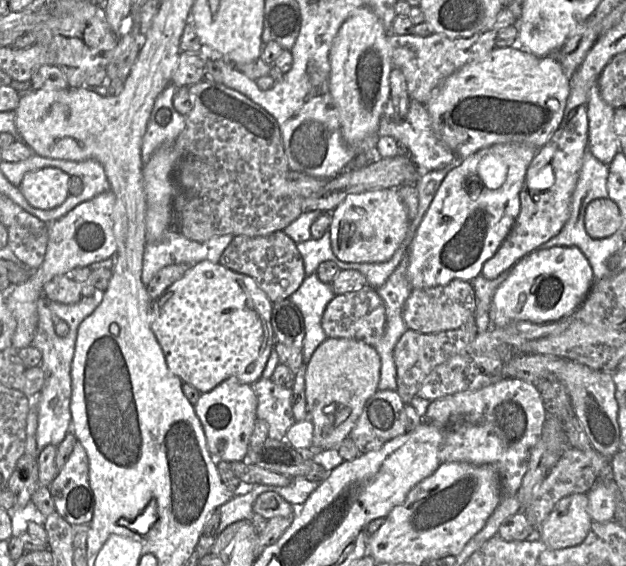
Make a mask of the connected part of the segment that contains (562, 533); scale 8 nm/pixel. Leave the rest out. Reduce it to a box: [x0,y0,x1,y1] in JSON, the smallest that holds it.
[539,494,590,549]

